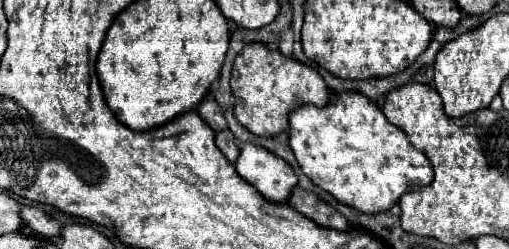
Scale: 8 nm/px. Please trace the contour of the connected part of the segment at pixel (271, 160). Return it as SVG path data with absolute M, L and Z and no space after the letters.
M244 142L236 160L236 172L272 202L286 202L298 178L292 166L264 146Z

